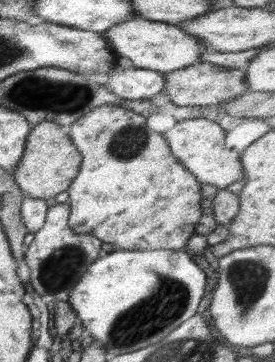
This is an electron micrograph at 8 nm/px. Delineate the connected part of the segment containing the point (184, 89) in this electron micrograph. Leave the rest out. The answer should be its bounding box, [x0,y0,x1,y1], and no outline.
[163,61,249,106]

